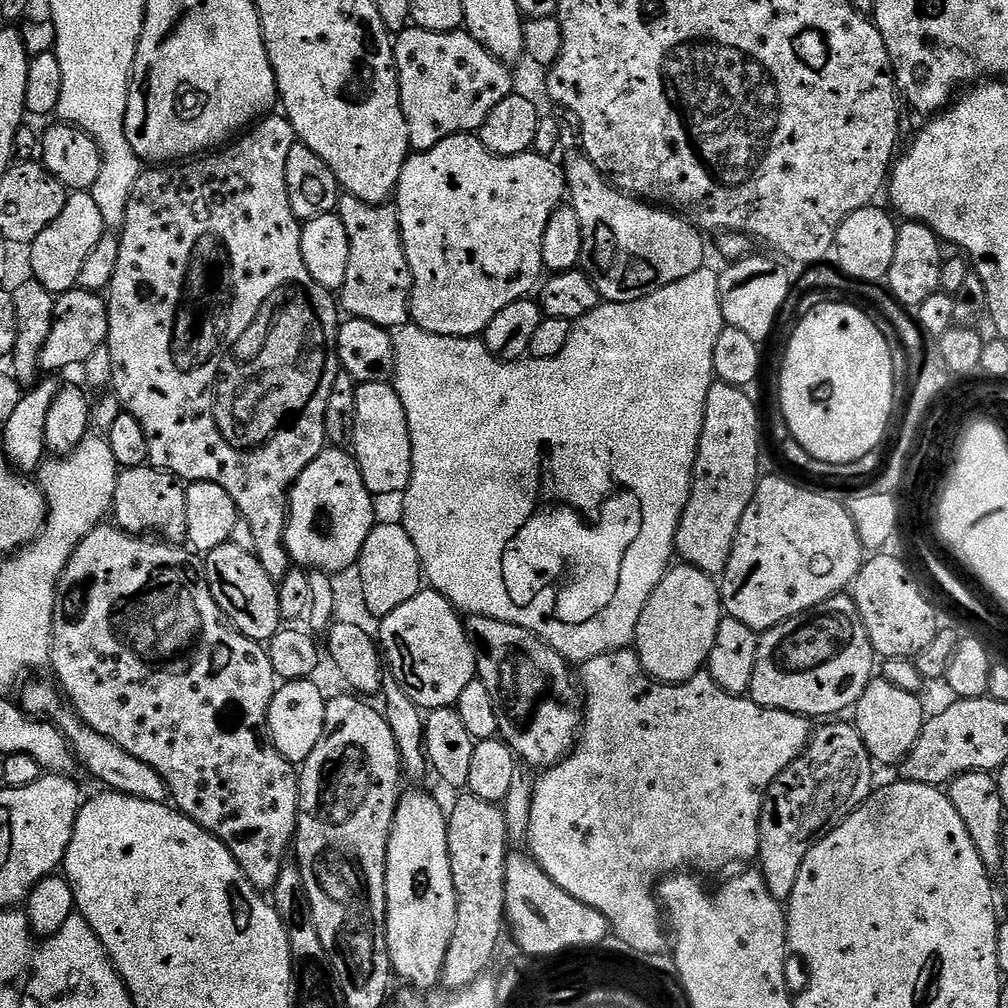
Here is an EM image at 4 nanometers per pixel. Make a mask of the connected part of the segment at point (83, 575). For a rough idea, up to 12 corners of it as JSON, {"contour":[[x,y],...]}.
{"contour":[[101,526],[50,668],[255,888],[296,839],[278,677],[201,557]]}

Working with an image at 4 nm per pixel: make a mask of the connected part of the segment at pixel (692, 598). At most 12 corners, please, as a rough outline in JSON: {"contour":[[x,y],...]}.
{"contour":[[669,567],[638,618],[634,651],[661,684],[708,663],[717,581]]}

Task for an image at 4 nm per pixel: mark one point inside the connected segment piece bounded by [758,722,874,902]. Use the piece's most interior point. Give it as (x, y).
(832, 779)

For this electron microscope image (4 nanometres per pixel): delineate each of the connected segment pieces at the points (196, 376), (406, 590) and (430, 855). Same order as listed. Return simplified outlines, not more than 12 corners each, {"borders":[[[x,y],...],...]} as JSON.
{"borders":[[[272,114],[141,171],[106,290],[147,463],[262,570],[326,447],[338,300]],[[377,523],[360,551],[360,588],[375,618],[422,591],[403,523]],[[405,791],[386,858],[395,975],[439,985],[456,891],[446,808]]]}

